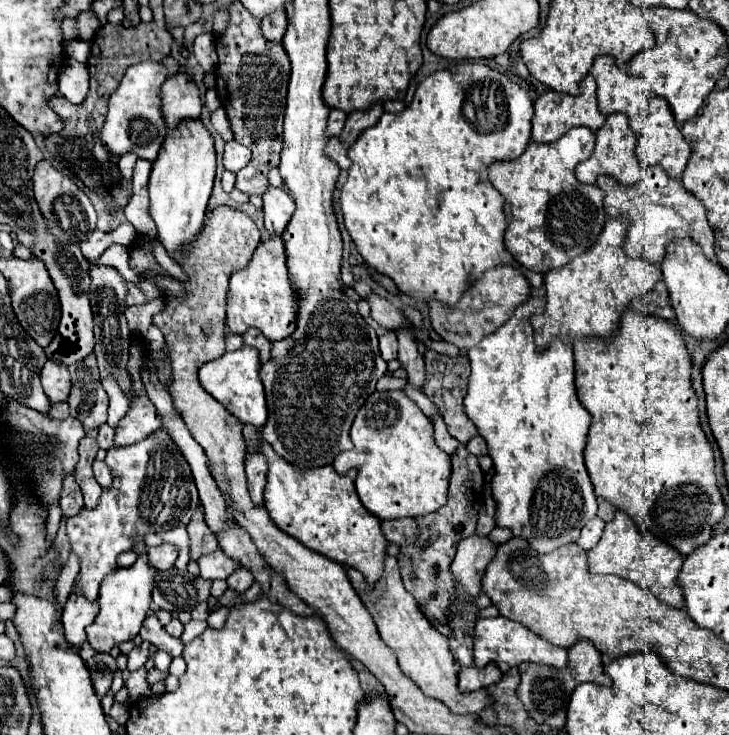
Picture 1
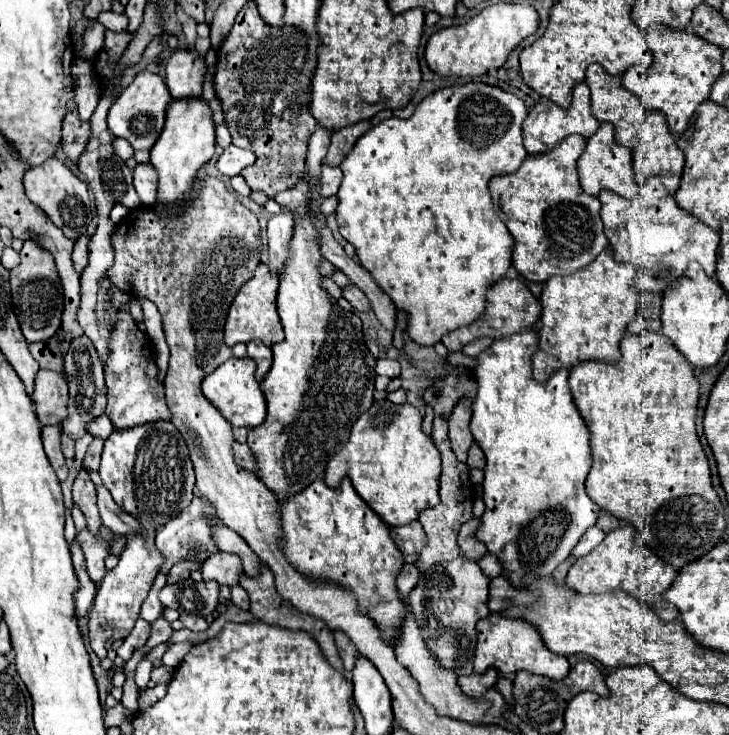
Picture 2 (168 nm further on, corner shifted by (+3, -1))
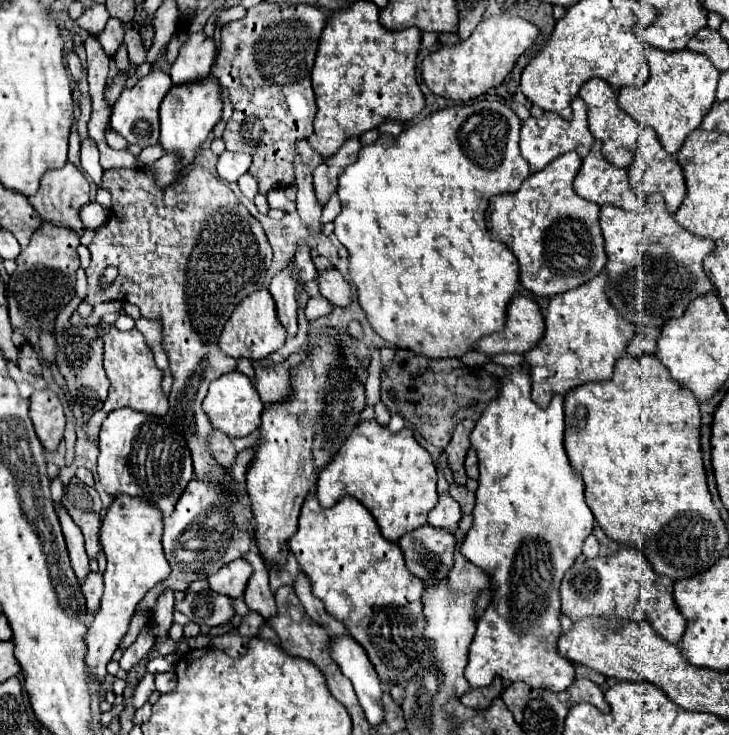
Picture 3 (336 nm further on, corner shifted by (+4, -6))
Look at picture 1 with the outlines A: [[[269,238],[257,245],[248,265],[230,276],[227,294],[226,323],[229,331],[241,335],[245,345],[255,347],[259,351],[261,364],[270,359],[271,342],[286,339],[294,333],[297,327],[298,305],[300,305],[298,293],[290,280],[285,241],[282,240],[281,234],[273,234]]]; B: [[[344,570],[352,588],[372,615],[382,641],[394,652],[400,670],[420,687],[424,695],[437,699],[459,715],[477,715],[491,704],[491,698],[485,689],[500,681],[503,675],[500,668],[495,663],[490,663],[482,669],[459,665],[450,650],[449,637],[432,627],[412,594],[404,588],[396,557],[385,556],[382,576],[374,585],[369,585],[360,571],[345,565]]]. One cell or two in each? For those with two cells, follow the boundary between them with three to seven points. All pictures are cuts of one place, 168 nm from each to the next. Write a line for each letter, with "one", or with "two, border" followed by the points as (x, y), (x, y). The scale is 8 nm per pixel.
A: two, border (241, 335), (250, 326), (253, 326), (270, 342)
B: two, border (461, 667), (457, 672), (457, 688), (461, 692), (466, 693), (484, 690)

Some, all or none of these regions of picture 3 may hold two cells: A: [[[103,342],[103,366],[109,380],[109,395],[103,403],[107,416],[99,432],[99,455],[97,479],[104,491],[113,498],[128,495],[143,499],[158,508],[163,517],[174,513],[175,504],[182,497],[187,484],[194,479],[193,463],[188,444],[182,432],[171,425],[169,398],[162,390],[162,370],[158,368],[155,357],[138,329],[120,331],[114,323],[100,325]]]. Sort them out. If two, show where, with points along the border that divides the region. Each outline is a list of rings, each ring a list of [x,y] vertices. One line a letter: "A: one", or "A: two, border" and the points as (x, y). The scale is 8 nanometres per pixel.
A: two, border (107, 414), (114, 409), (128, 406), (134, 410), (167, 417)

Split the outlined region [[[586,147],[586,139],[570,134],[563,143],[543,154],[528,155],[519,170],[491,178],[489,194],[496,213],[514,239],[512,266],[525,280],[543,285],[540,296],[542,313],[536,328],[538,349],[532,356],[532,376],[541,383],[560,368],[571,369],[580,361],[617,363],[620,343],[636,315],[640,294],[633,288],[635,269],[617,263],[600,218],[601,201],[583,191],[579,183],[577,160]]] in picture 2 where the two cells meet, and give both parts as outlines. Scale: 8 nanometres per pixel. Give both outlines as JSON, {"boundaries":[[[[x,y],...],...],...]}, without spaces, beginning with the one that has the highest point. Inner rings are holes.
{"boundaries":[[[[570,134],[563,143],[543,154],[528,155],[519,170],[491,178],[489,194],[496,213],[514,239],[512,266],[525,280],[544,285],[552,276],[568,276],[589,266],[599,254],[610,247],[600,218],[601,201],[583,191],[579,183],[577,160],[586,147],[586,139]]],[[[607,247],[589,266],[568,276],[552,276],[540,296],[542,313],[536,328],[538,349],[532,356],[532,376],[541,383],[560,368],[571,369],[580,361],[617,363],[620,343],[636,315],[640,294],[633,288],[635,269],[617,263]]]]}

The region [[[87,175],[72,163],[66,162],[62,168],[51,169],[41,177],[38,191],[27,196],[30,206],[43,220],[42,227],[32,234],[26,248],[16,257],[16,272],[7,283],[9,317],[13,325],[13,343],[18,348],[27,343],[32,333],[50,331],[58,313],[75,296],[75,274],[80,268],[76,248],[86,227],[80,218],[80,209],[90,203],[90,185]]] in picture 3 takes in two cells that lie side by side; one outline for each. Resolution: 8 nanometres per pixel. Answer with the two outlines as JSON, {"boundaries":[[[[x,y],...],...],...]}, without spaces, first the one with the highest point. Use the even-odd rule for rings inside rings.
{"boundaries":[[[[66,162],[62,168],[46,171],[44,176],[41,177],[38,191],[32,196],[27,196],[27,199],[43,222],[71,229],[80,237],[84,235],[86,230],[80,218],[80,209],[86,203],[91,202],[89,196],[90,185],[86,178],[87,175],[84,172],[72,163]]],[[[42,222],[27,247],[21,248],[15,260],[16,272],[7,283],[9,317],[14,331],[12,340],[18,348],[28,342],[32,333],[50,331],[58,313],[75,296],[75,274],[81,266],[76,248],[80,244],[79,235],[71,229]]]]}

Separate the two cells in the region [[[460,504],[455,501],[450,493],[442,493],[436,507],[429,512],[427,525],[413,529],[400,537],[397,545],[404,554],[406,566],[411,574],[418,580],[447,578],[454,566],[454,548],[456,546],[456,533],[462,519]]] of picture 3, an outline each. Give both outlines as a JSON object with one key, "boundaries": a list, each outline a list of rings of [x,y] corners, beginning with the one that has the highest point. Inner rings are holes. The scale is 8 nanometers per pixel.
{"boundaries":[[[[449,492],[442,493],[436,507],[429,512],[427,525],[447,531],[449,534],[456,534],[462,516],[460,504],[450,496]]],[[[424,525],[400,537],[397,545],[418,580],[447,578],[454,566],[456,534]]]]}

